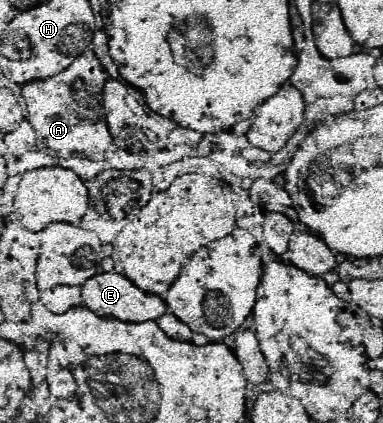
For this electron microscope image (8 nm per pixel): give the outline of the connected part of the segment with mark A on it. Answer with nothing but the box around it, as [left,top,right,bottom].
[21,52,115,160]

